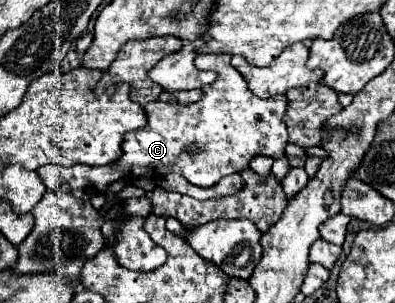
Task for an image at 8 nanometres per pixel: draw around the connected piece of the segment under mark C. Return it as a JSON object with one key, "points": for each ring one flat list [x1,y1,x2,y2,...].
{"points":[[198,55,198,69,214,69,218,79,204,87,204,97,194,103,162,103,154,101,146,105,148,123,142,129,130,131,124,139,122,157,114,163,92,167,92,165,74,165,74,167,58,167,58,165,42,165,38,169,40,179,52,191,70,193,74,189,96,189,104,191,110,183,120,179,140,179,140,177,156,177,166,173,178,173,194,185,210,187,218,183,222,177,240,173,248,167,254,155,282,157,284,145,288,143,288,131,284,123,284,115,288,111,286,95,278,95,272,99,260,99,252,95,246,87,246,79,238,75,238,71,230,65,230,55]]}

